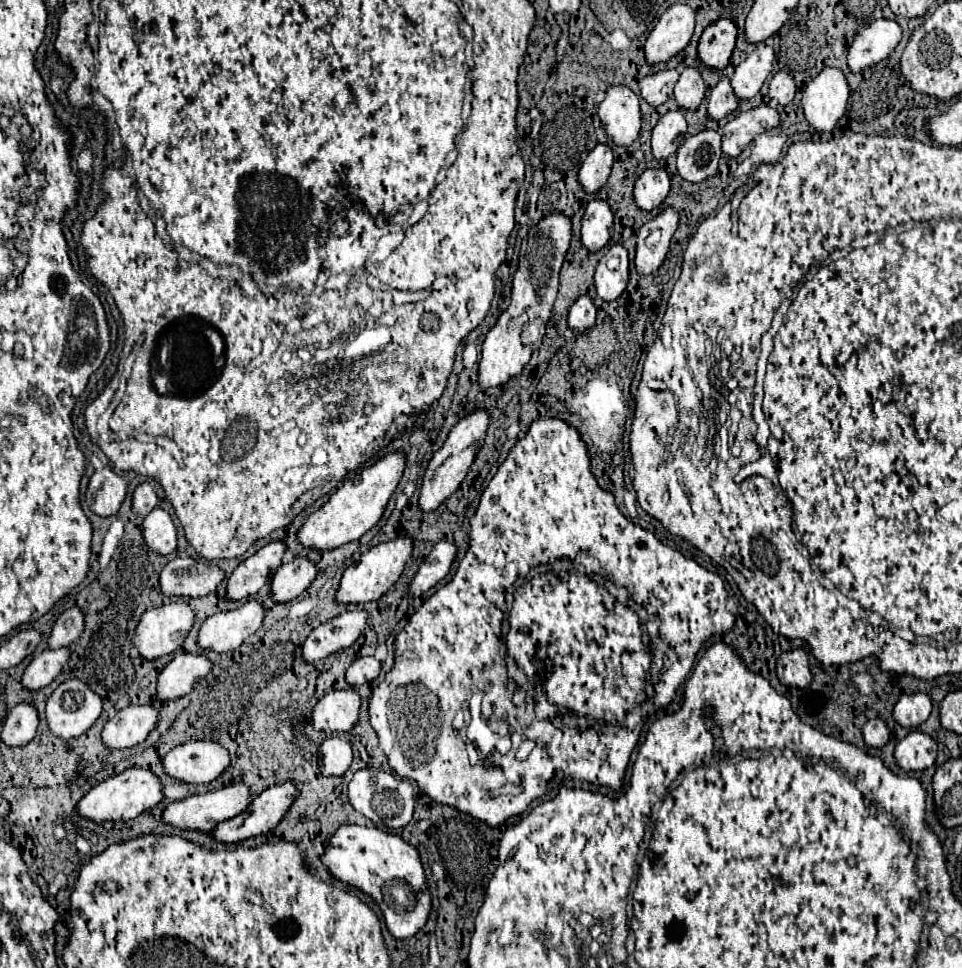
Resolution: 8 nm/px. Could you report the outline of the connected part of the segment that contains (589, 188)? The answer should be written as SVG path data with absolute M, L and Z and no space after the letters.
M597 144L589 152L589 156L585 158L585 162L579 170L579 182L585 188L585 192L595 194L607 182L613 160L615 160L615 154L609 144Z

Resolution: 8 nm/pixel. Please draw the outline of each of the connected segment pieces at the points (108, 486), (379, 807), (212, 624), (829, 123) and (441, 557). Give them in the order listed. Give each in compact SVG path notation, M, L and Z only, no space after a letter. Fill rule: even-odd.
M103 466L91 476L85 496L91 512L99 516L113 516L119 512L127 496L127 482L111 466Z
M363 768L363 770L357 770L349 782L349 802L357 812L367 816L373 824L397 830L397 828L403 828L413 816L415 788L409 780L393 776L391 772Z
M251 598L247 600L243 606L235 608L235 610L227 610L227 612L219 612L213 614L211 618L207 618L199 630L199 646L203 646L205 650L215 650L215 652L233 652L237 650L243 640L251 634L255 634L259 630L259 626L265 620L265 606L263 602Z
M823 68L803 90L801 104L805 118L819 132L833 130L845 114L849 94L851 90L843 72L839 68Z
M441 540L439 544L435 544L431 554L425 558L423 566L419 568L419 572L415 574L415 578L411 582L411 588L409 588L411 594L421 596L429 588L433 588L439 580L443 580L449 574L455 556L457 556L455 542Z

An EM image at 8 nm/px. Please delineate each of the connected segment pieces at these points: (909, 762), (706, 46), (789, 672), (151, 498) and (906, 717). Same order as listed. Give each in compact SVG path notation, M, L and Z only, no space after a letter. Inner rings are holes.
M919 730L909 732L895 748L895 760L903 770L925 770L935 764L937 742Z
M731 18L713 22L699 40L699 60L711 68L725 68L735 50L737 24ZM715 38L715 40L713 40Z
M797 648L797 650L789 650L781 654L777 660L777 678L785 686L807 688L811 684L807 652L803 648Z
M149 482L139 484L137 490L133 492L133 508L135 508L135 512L147 516L157 504L159 504L159 498L157 498L153 486Z
M917 692L917 694L905 694L899 698L899 702L893 708L893 718L905 726L905 728L915 728L921 722L925 722L931 714L931 696Z

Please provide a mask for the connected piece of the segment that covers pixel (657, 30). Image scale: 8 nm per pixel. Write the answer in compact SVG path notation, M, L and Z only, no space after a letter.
M673 4L665 10L645 42L645 58L651 64L665 62L681 52L695 28L695 10L689 4Z

